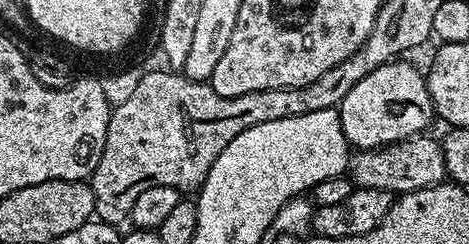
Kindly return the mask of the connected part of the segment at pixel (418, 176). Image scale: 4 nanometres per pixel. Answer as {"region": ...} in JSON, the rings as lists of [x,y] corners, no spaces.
{"region":[[[417,135],[400,141],[397,145],[385,145],[382,149],[362,149],[351,154],[350,176],[361,189],[378,187],[378,191],[390,191],[394,195],[422,191],[431,185],[441,184],[446,177],[444,146],[429,135]]]}

